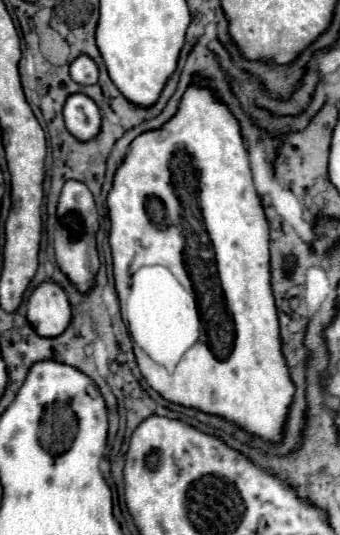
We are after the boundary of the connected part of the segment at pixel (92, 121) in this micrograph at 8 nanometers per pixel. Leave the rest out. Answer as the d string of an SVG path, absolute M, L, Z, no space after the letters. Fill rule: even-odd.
M76 93L76 95L70 95L66 99L64 123L66 123L66 129L78 141L86 143L100 133L102 117L100 117L100 111L94 105L94 101L90 101L90 97L86 97L82 93Z

